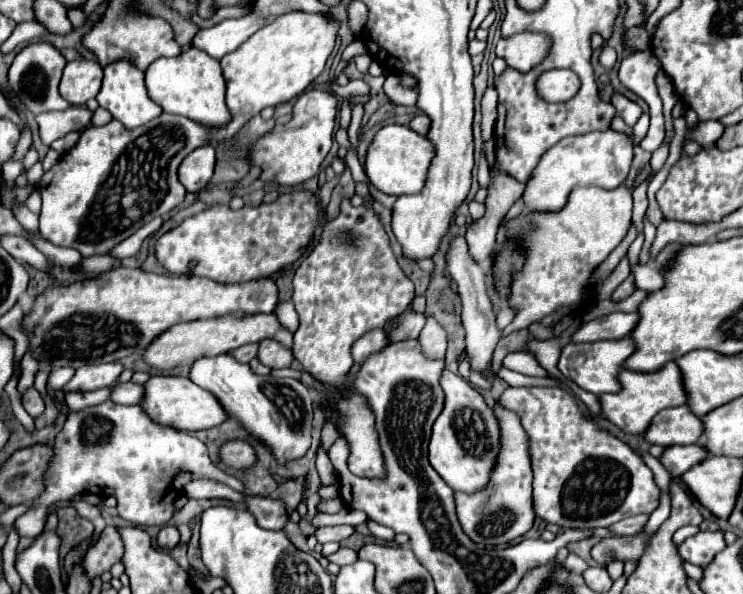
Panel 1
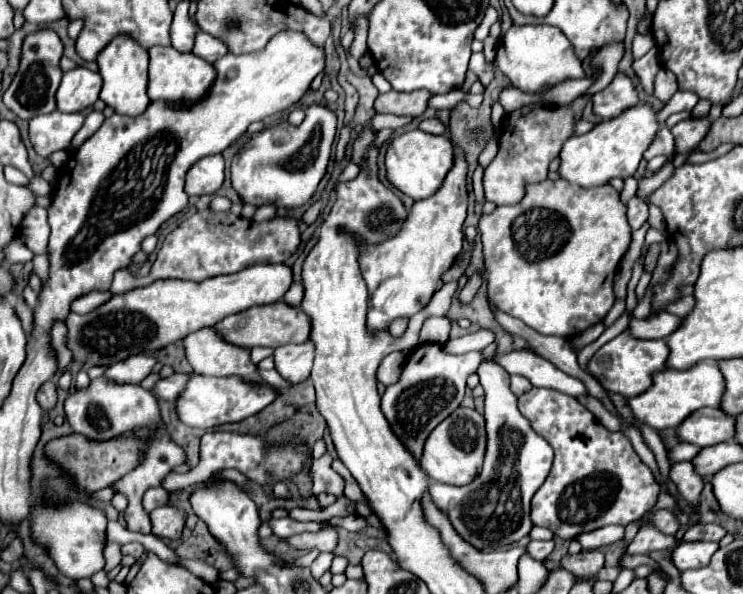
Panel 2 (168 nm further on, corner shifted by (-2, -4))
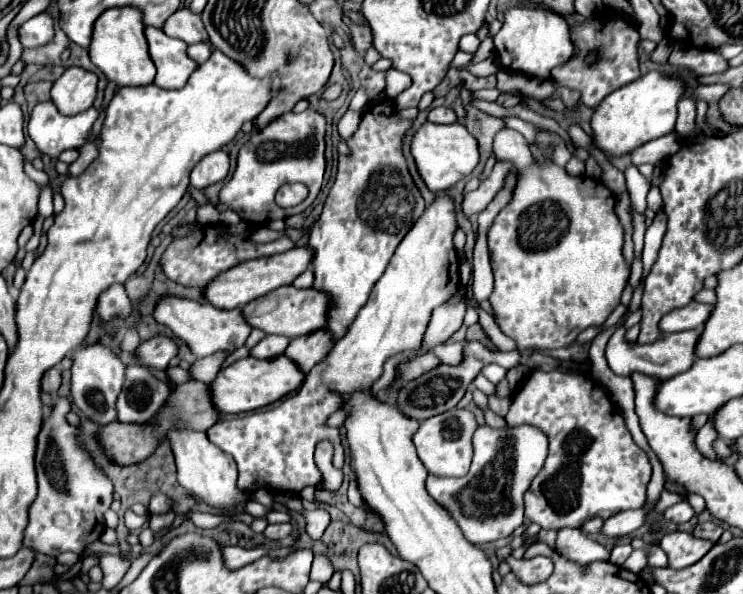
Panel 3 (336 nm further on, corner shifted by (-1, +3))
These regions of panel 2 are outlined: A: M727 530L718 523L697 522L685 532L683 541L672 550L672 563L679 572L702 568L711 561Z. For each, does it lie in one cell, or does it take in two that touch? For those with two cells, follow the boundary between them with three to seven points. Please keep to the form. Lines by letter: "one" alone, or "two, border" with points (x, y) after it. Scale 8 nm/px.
A: two, border (683, 541), (701, 540), (717, 542)

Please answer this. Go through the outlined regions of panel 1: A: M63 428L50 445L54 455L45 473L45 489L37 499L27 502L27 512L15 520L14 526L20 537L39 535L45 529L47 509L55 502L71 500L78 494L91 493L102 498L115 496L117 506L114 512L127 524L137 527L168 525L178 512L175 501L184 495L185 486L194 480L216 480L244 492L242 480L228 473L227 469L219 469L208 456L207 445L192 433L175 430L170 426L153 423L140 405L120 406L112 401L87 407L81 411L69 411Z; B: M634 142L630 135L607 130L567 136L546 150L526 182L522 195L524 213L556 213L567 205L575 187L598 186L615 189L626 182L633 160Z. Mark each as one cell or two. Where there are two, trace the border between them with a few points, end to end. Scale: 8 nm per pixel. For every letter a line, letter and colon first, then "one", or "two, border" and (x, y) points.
A: one
B: one

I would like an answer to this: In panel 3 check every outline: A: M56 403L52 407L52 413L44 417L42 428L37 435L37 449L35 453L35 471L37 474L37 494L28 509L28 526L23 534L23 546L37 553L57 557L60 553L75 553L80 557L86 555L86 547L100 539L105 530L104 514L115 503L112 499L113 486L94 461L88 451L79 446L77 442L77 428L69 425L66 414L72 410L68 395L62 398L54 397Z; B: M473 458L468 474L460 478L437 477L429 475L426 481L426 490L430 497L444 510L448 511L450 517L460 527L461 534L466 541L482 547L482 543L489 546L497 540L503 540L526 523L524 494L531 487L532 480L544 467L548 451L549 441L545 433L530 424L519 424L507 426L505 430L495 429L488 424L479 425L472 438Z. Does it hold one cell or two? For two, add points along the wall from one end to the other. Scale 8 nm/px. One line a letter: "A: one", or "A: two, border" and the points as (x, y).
A: one
B: one

